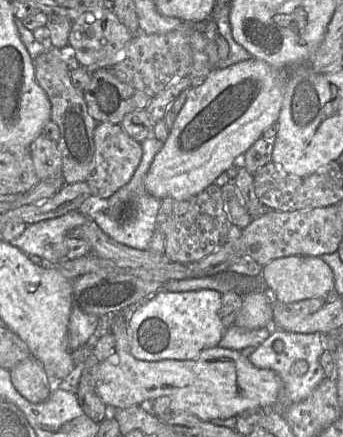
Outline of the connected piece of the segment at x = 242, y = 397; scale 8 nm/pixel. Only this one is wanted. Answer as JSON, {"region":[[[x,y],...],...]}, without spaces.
{"region":[[[130,306],[123,313],[113,318],[110,333],[115,339],[115,353],[100,362],[96,371],[96,390],[106,406],[117,409],[148,404],[157,398],[170,398],[170,408],[175,412],[191,414],[202,421],[237,416],[246,409],[260,407],[269,409],[277,401],[282,389],[280,377],[270,369],[255,367],[240,351],[215,346],[200,353],[191,360],[163,359],[160,361],[143,361],[135,358],[130,349],[127,328],[133,312]]]}

